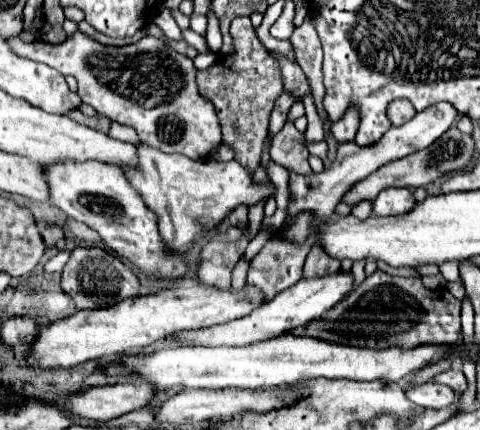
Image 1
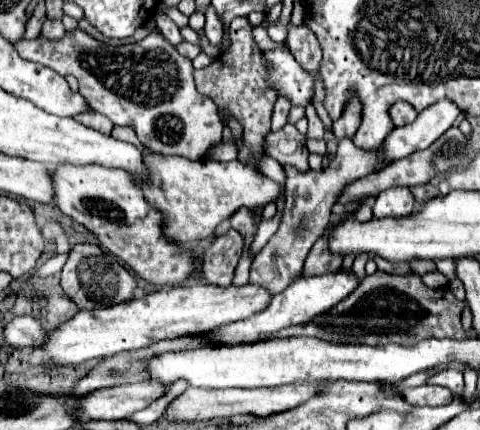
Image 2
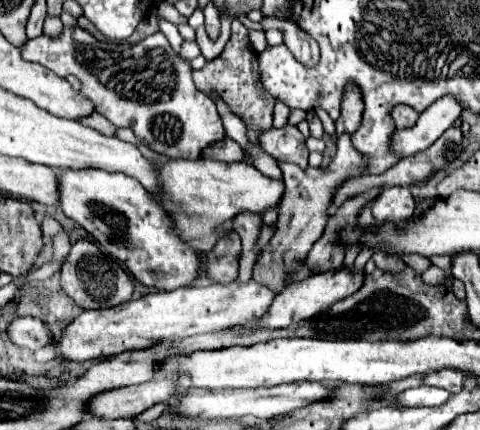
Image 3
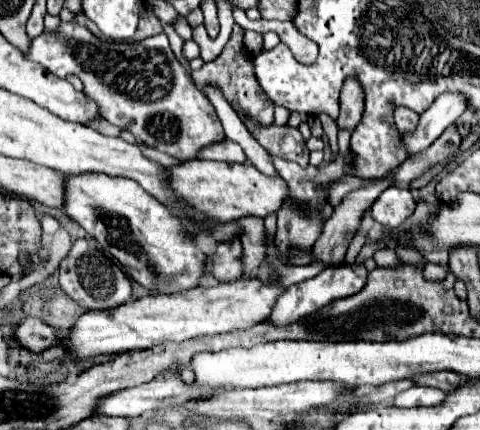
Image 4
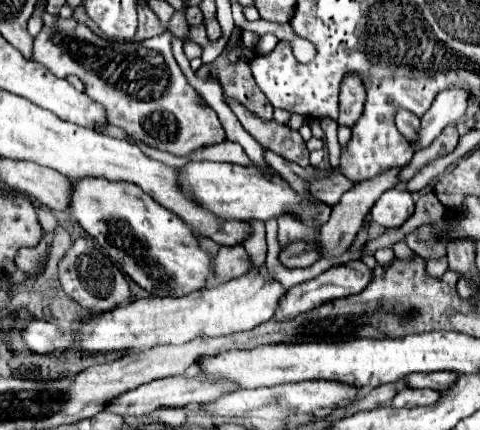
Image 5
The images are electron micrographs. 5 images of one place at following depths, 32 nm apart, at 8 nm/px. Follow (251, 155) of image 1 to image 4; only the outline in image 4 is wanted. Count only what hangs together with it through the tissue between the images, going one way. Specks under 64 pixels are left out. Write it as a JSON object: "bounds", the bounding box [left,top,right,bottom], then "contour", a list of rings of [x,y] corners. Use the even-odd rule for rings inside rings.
{"bounds":[192,24,274,124],"contour":[[[234,24],[232,36],[224,48],[224,52],[212,60],[206,62],[200,70],[196,70],[196,74],[192,74],[196,86],[206,88],[206,86],[216,86],[222,90],[226,102],[234,108],[240,108],[240,112],[252,120],[256,120],[258,124],[272,124],[272,112],[274,112],[274,104],[272,100],[268,100],[268,94],[260,88],[258,78],[254,74],[254,58],[248,54],[246,46],[244,46],[244,28],[240,28],[238,24]]]}

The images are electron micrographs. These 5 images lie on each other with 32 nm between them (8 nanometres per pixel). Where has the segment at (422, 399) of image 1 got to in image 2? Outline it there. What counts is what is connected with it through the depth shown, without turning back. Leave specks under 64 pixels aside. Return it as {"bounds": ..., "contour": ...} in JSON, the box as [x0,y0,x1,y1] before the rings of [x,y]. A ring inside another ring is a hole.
{"bounds":[402,384,454,406],"contour":[[[422,384],[418,388],[404,388],[402,396],[414,406],[444,406],[454,400],[454,394],[444,388],[444,386],[434,386],[434,384]]]}

